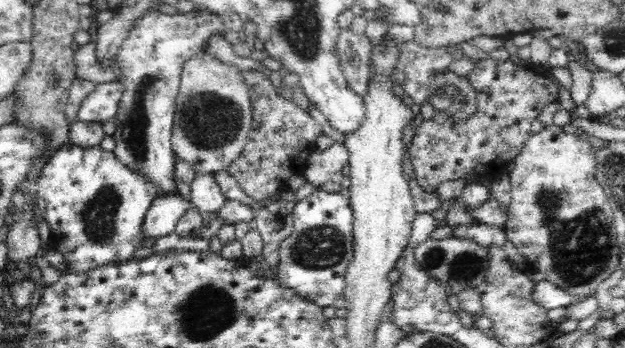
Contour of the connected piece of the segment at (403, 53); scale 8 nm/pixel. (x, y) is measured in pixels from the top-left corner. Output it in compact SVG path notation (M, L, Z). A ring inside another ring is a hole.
M414 39L403 42L398 46L395 68L399 72L405 72L405 74L407 74L407 82L403 84L404 92L407 92L407 94L409 94L415 102L419 102L419 104L425 102L425 100L429 100L428 106L430 109L443 111L445 115L453 117L455 122L459 123L471 118L473 114L467 106L475 100L475 88L472 87L467 78L458 76L453 72L445 72L443 68L445 68L447 64L451 64L451 56L449 56L449 52L447 52L447 47L439 48L439 50L431 50L431 48L425 48L417 44ZM435 70L443 70L443 72L437 74L437 76L433 76ZM447 84L460 90L460 94L462 94L462 98L464 98L464 103L462 104L464 107L461 107L459 101L445 100L445 97L441 95L441 86L447 86Z

